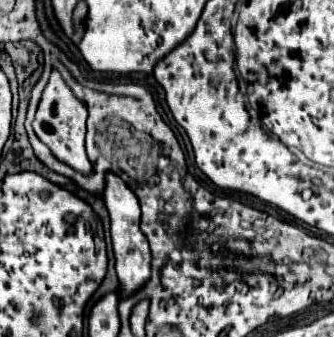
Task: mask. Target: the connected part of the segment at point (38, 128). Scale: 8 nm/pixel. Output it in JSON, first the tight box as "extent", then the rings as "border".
{"extent":[32,69,92,175],"border":[[[52,69],[52,75],[50,75],[50,79],[48,79],[44,91],[42,91],[38,111],[36,111],[36,117],[32,121],[32,129],[34,129],[36,137],[52,151],[52,155],[56,159],[60,159],[62,163],[80,171],[82,175],[92,173],[92,165],[90,165],[90,161],[86,157],[86,151],[84,151],[86,117],[88,117],[86,105],[72,93],[72,89],[62,79],[60,71]]]}

